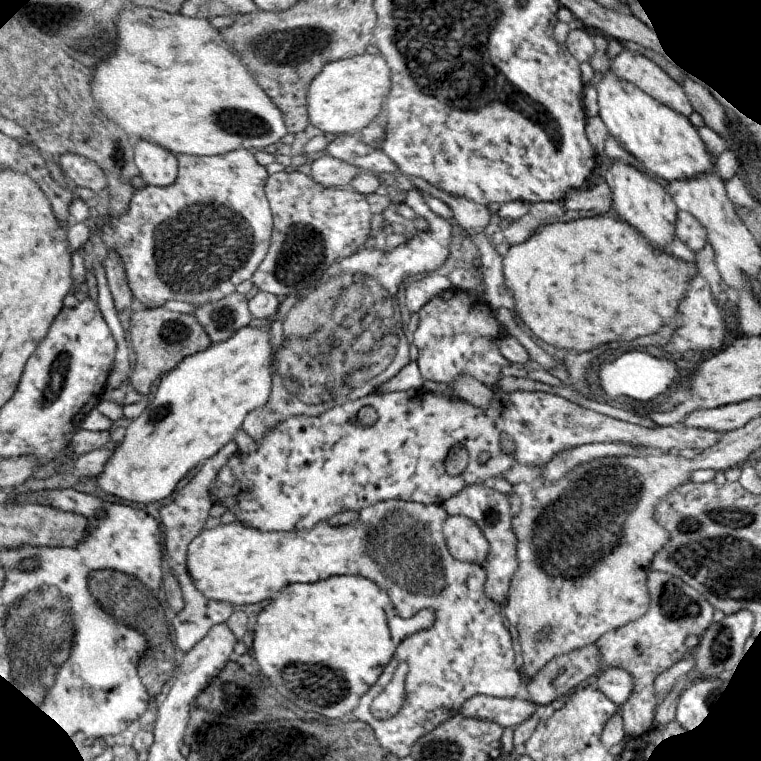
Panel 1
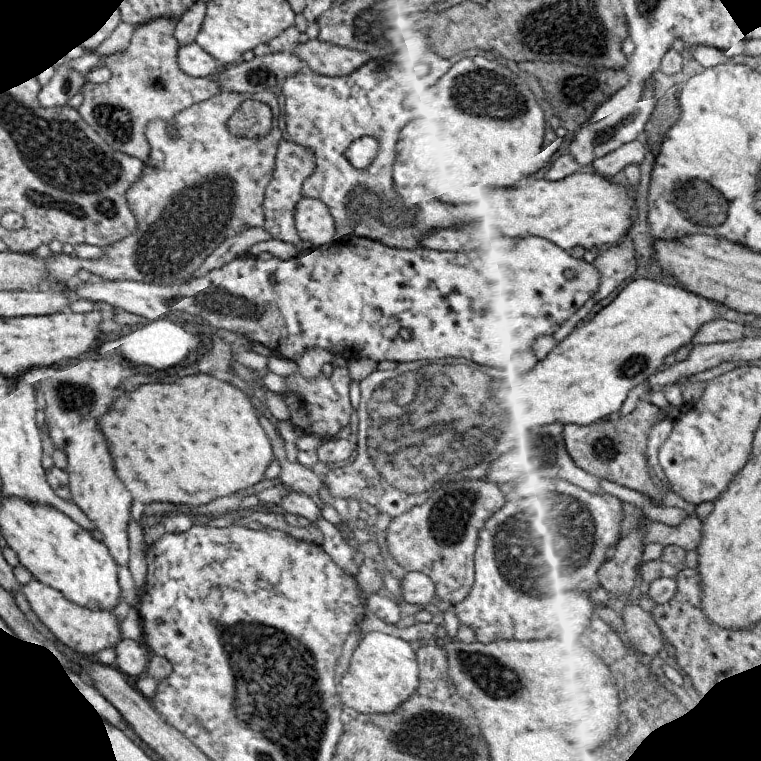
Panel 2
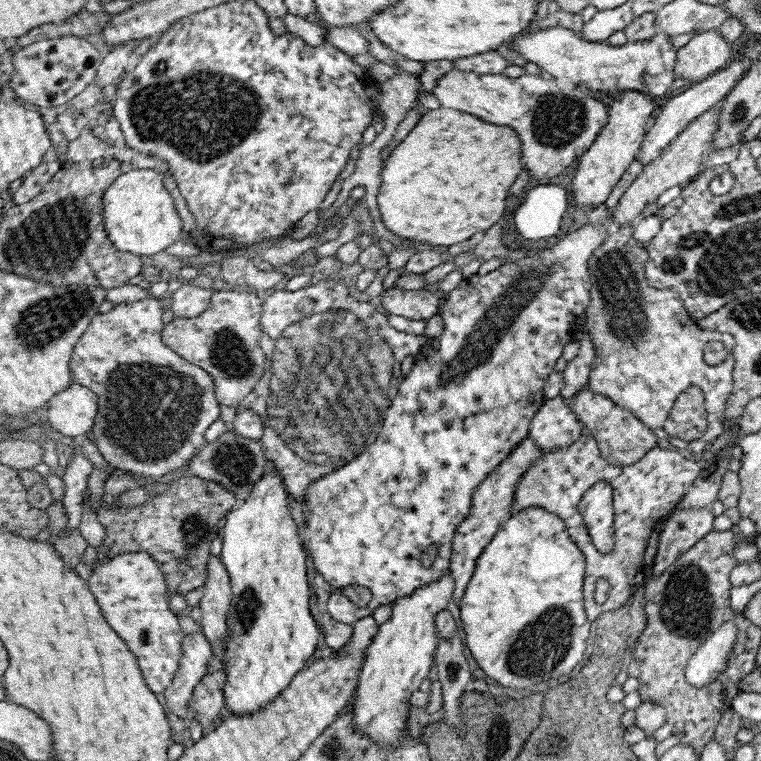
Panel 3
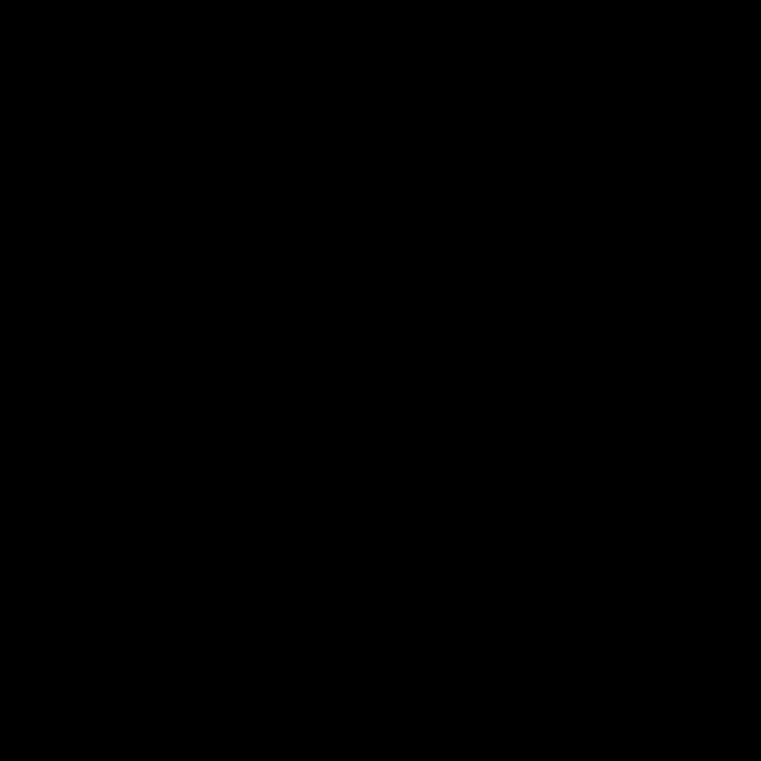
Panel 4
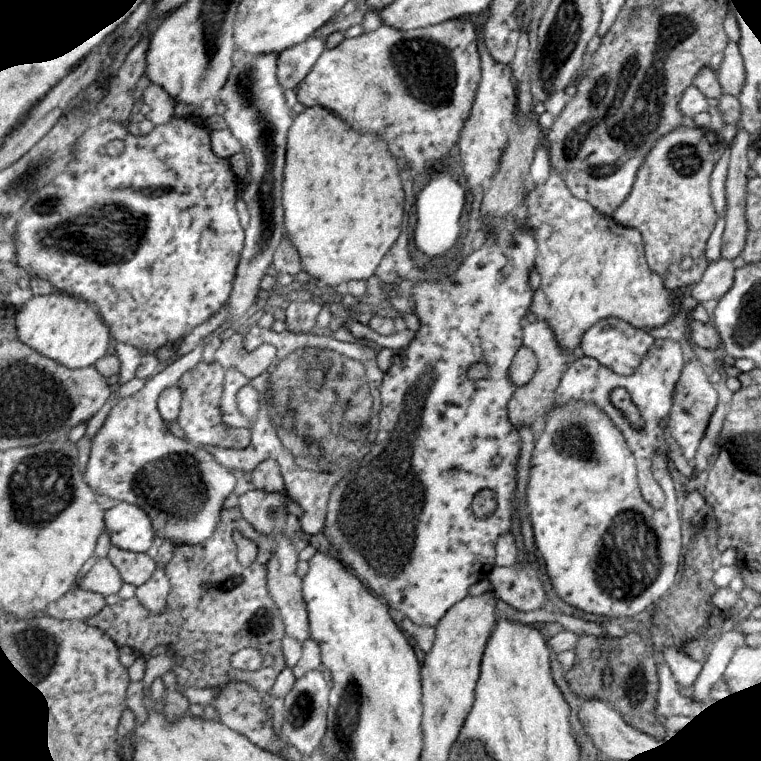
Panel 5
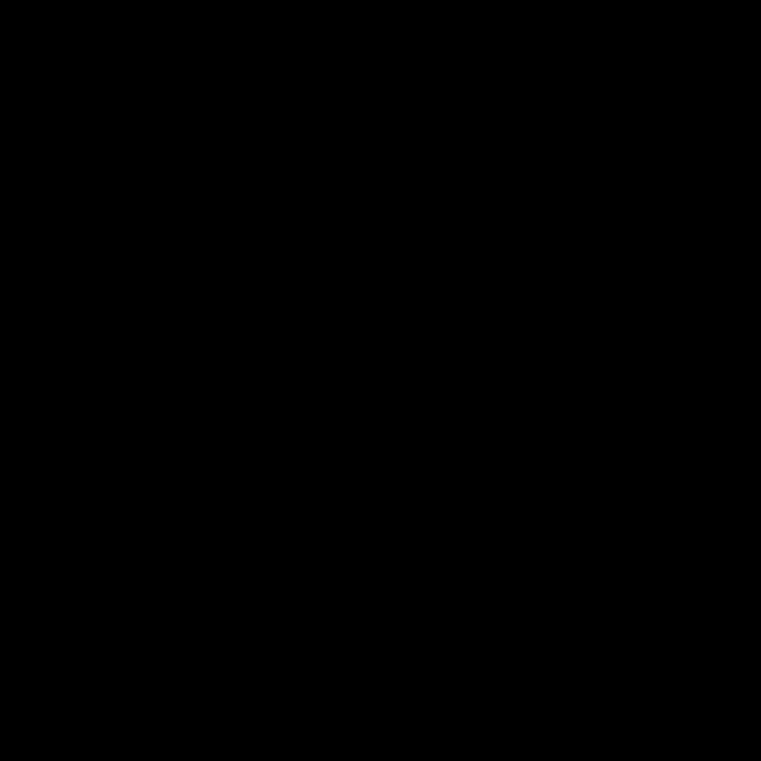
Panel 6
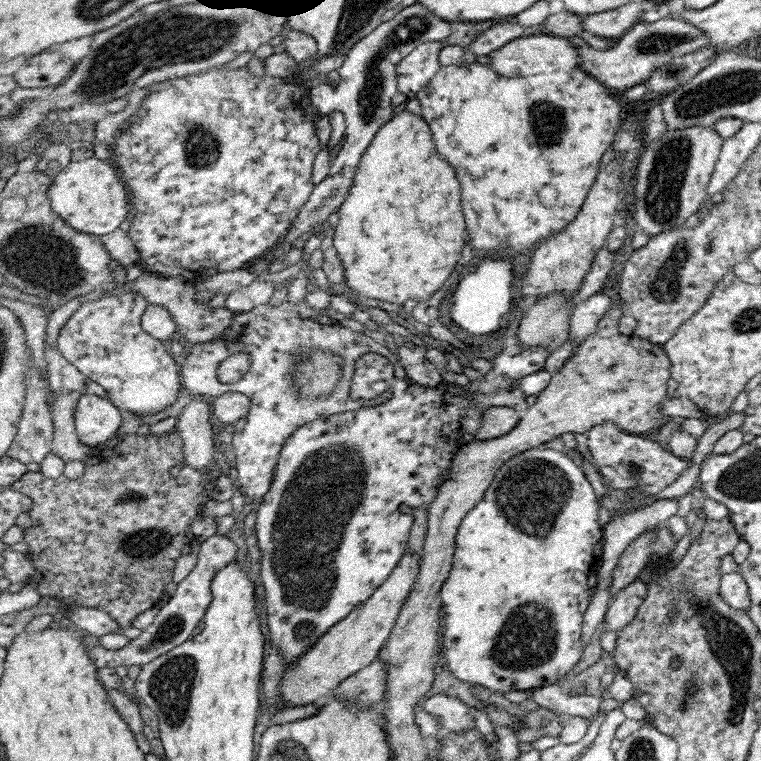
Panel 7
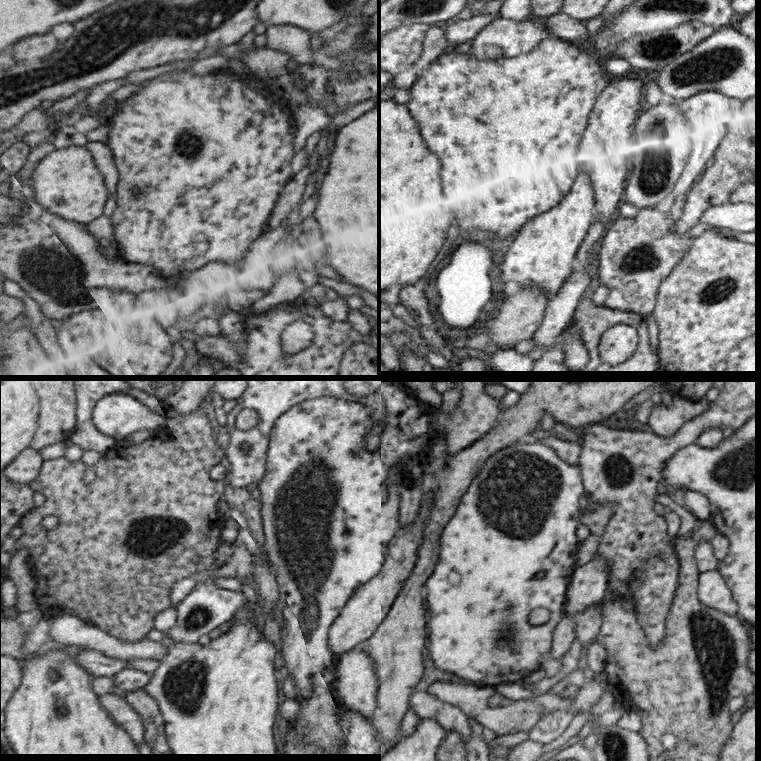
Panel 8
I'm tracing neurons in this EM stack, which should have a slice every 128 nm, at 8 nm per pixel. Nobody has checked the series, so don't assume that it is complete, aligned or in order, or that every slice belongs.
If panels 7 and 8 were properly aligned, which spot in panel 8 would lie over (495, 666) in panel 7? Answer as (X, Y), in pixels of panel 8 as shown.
(480, 662)

